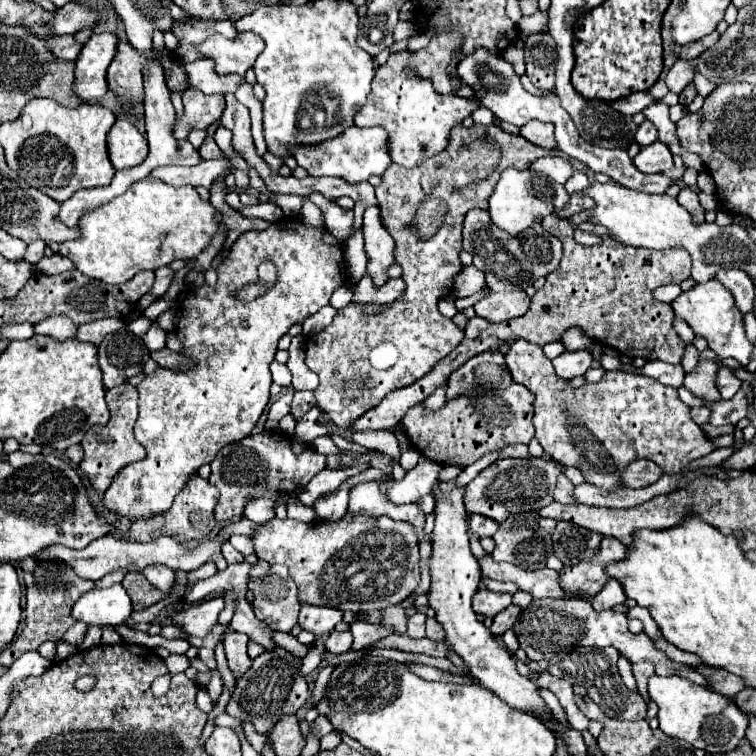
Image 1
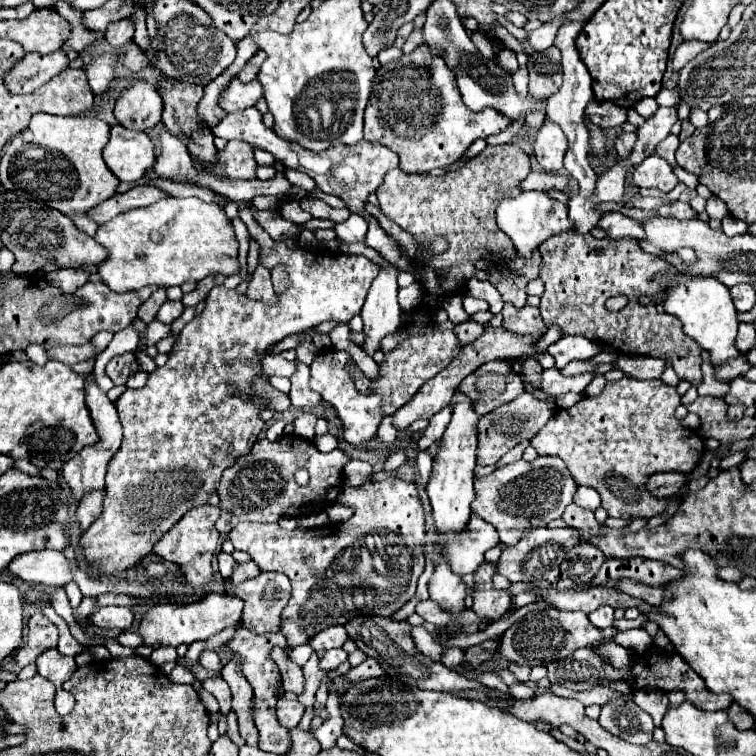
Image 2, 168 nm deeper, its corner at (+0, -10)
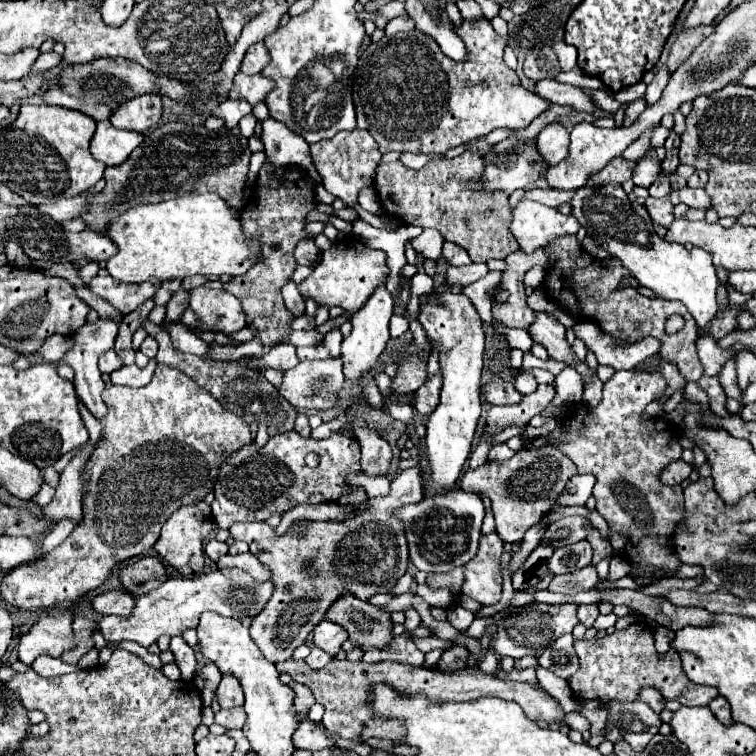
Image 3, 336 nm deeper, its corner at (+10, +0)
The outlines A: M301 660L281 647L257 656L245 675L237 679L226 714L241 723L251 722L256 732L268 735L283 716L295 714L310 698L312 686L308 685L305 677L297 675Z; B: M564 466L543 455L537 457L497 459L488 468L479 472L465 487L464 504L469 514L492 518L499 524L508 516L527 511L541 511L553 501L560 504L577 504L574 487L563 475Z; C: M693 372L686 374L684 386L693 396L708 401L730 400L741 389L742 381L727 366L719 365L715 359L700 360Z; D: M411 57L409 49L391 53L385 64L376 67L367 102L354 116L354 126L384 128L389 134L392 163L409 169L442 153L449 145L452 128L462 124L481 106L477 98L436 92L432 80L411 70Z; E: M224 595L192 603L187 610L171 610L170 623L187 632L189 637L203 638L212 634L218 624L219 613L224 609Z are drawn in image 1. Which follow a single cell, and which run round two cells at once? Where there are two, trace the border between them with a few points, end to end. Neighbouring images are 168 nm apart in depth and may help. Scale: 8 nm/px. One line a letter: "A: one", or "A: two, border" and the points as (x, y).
A: one
B: two, border (562, 474), (557, 478), (557, 484), (554, 487), (554, 500)
C: two, border (719, 365), (717, 367), (715, 385), (722, 399)
D: one
E: one

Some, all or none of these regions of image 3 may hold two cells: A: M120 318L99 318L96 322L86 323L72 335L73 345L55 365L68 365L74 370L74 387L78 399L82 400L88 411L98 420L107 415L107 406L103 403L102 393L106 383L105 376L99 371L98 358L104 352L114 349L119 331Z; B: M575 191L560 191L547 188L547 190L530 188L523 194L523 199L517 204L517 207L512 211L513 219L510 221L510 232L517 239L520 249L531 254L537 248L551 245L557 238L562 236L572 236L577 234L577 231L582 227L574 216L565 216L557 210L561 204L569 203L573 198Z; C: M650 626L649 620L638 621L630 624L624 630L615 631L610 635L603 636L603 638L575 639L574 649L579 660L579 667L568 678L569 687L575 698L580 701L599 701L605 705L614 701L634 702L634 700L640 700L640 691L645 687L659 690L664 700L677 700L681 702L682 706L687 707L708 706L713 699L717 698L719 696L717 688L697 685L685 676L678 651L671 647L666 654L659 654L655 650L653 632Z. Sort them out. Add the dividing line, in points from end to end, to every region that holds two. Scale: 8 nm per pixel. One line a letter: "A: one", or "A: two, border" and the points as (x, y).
A: one
B: two, border (523, 199), (539, 201), (556, 209)
C: one

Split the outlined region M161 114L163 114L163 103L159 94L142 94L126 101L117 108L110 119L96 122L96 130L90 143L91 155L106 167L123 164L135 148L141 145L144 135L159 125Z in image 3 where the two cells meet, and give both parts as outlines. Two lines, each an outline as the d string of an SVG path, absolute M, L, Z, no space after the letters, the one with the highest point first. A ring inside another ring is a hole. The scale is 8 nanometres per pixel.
M142 94L137 98L128 100L117 108L117 111L110 117L111 124L120 130L131 130L139 134L146 135L150 129L158 126L163 114L162 97L159 94Z
M110 119L96 122L90 143L91 155L106 167L123 164L135 148L141 145L143 137L138 132L115 128Z

